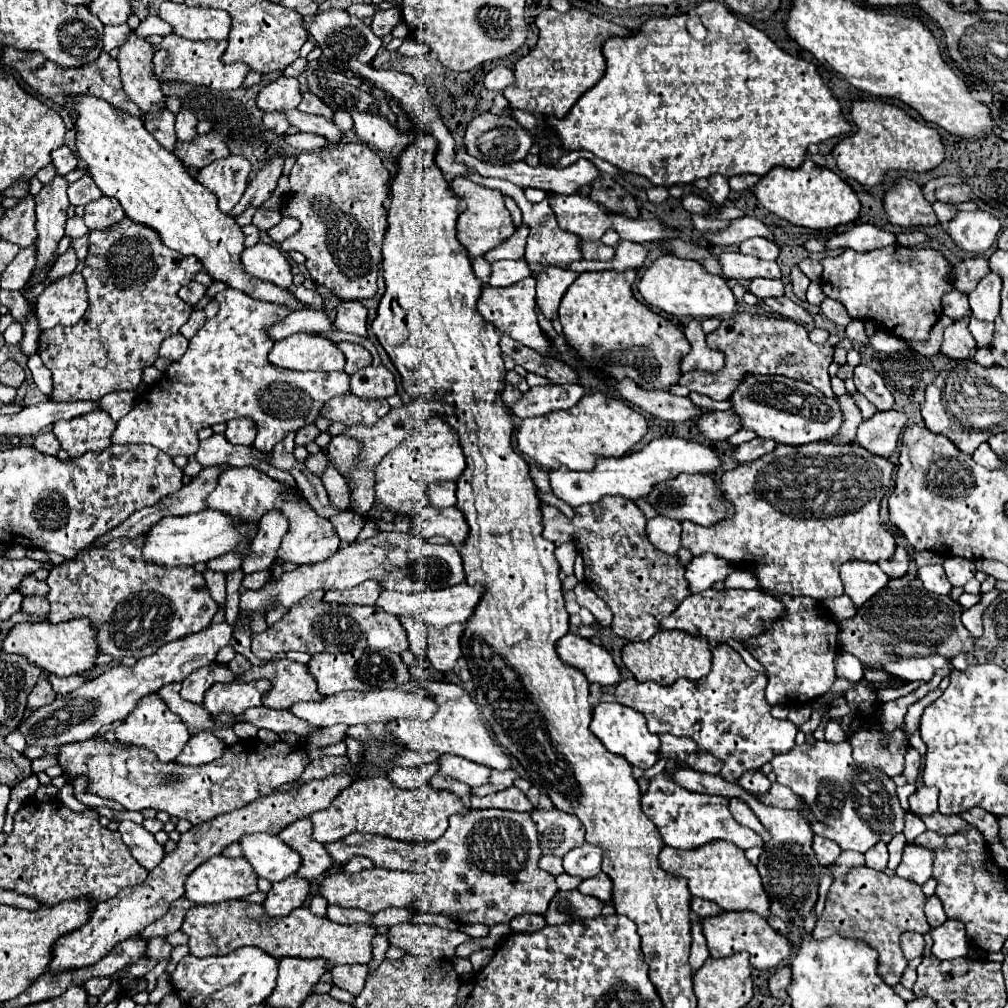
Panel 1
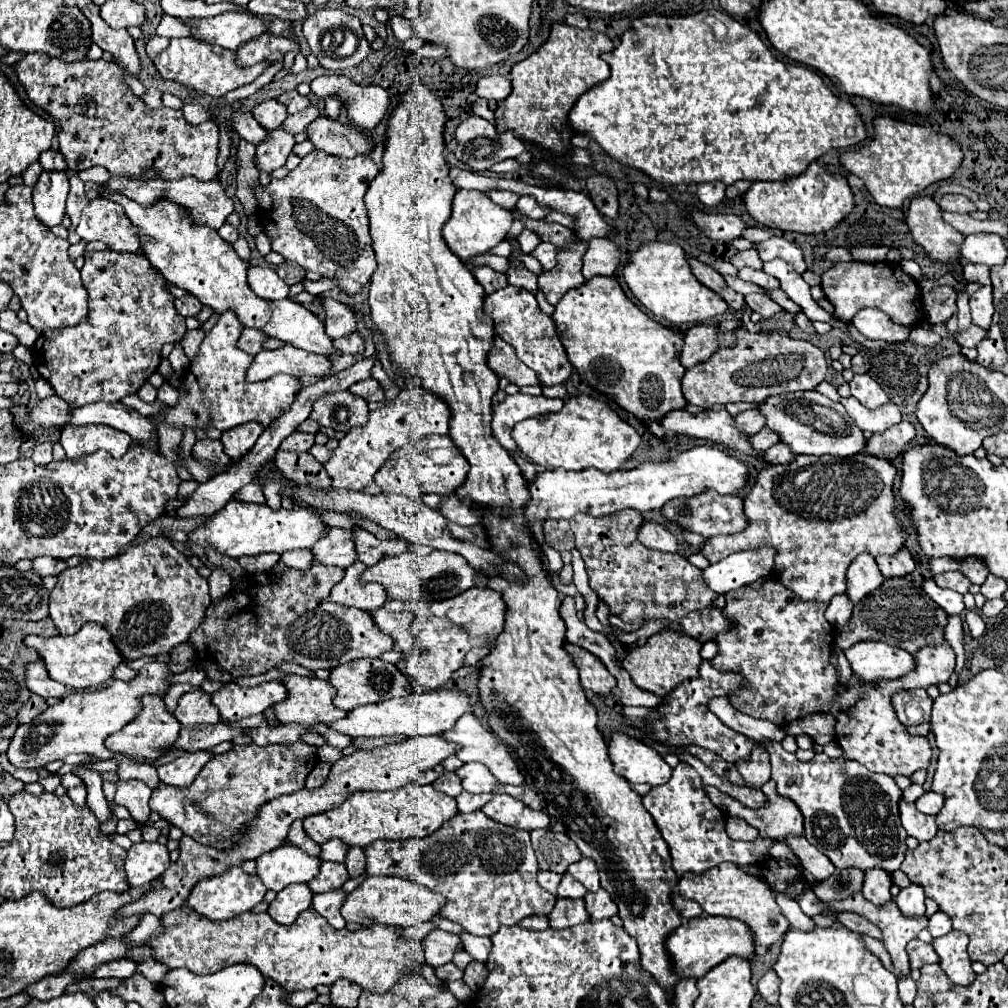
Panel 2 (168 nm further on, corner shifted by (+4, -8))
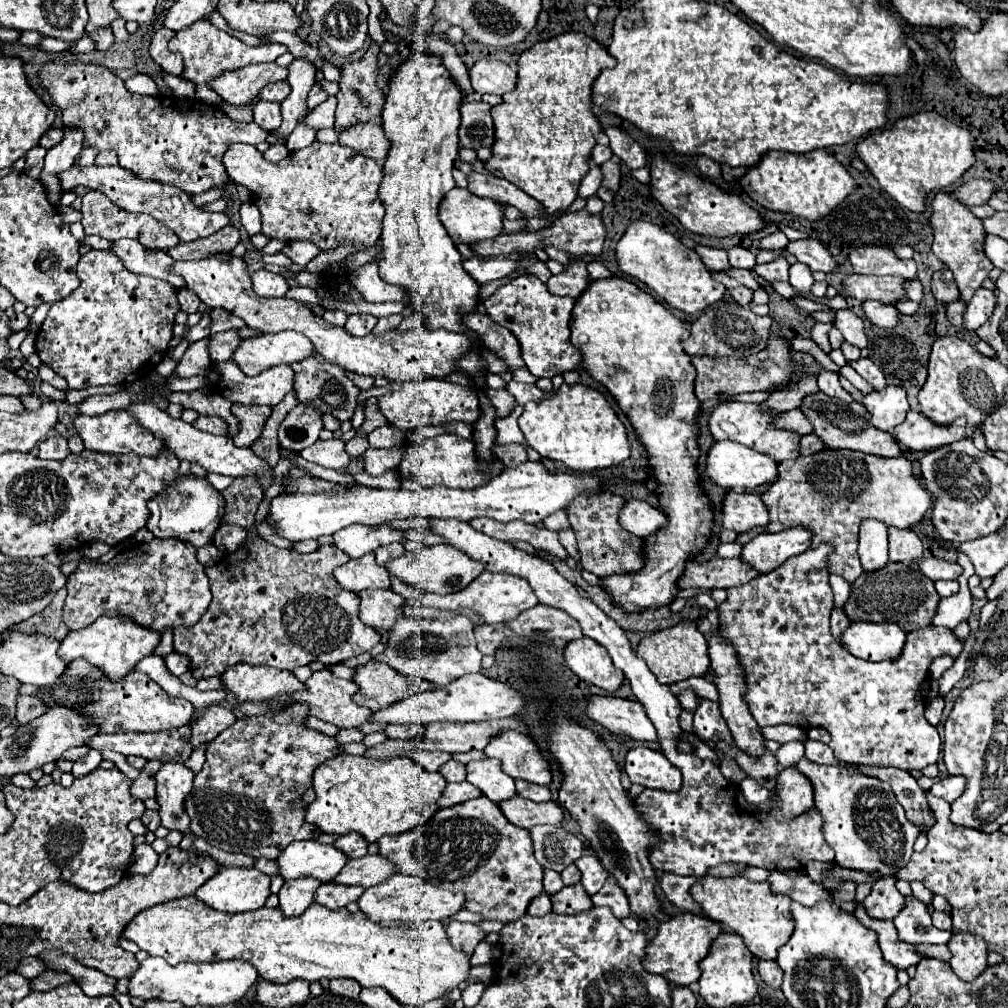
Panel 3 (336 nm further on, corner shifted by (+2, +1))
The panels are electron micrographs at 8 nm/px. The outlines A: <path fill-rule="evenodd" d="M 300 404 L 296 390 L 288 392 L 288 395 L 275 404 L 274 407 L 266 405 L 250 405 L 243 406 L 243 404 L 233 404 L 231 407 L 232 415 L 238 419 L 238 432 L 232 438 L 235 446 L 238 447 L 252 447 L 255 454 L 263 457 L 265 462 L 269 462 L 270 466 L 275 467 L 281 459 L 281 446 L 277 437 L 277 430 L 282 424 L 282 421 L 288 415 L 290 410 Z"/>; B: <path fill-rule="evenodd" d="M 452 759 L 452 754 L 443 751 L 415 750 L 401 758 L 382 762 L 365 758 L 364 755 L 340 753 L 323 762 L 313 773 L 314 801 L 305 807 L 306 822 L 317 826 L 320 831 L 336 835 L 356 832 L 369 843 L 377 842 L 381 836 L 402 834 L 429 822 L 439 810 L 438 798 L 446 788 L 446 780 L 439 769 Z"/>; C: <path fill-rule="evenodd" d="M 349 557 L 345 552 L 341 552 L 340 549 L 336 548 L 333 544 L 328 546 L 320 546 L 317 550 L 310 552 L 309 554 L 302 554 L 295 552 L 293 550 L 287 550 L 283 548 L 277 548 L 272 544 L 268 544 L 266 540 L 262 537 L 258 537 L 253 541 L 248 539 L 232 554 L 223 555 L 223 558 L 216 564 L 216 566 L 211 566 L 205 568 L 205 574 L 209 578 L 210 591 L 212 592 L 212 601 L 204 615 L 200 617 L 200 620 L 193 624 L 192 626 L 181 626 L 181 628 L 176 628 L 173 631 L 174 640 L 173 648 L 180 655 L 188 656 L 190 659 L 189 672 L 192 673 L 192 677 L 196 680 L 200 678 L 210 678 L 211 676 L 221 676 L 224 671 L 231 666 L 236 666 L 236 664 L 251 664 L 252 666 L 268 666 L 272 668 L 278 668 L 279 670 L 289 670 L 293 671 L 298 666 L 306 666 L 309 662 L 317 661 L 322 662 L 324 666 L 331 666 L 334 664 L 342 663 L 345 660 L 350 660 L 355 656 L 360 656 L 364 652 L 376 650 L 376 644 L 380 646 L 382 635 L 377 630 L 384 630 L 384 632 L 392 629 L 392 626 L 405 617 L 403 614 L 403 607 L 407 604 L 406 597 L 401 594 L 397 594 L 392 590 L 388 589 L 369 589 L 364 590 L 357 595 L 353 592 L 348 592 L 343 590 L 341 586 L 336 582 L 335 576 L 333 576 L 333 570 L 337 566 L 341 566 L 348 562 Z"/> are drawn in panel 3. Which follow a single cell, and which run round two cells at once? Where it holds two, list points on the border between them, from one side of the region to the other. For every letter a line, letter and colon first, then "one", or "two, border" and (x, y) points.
A: two, border (271, 407), (270, 414), (263, 424), (259, 436), (251, 446)
B: two, border (408, 754), (427, 771), (438, 771)
C: two, border (357, 594), (359, 600), (358, 617), (376, 630)

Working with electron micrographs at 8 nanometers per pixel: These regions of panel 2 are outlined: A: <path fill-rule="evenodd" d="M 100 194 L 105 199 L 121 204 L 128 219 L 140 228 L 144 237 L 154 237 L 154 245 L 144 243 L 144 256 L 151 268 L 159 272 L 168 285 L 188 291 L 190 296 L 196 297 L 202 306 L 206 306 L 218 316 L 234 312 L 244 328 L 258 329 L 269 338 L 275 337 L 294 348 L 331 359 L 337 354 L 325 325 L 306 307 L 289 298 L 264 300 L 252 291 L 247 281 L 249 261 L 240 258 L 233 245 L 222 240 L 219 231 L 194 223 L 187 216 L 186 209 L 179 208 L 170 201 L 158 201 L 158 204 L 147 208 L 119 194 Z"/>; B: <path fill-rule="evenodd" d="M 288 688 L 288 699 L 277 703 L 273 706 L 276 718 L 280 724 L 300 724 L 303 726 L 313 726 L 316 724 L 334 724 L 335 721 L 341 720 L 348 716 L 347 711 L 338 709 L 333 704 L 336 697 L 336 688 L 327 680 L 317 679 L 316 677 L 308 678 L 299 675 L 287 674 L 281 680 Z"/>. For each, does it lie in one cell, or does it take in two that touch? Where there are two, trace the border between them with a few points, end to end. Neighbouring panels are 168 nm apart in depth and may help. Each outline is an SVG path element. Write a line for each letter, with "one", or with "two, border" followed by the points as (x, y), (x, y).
A: one
B: one

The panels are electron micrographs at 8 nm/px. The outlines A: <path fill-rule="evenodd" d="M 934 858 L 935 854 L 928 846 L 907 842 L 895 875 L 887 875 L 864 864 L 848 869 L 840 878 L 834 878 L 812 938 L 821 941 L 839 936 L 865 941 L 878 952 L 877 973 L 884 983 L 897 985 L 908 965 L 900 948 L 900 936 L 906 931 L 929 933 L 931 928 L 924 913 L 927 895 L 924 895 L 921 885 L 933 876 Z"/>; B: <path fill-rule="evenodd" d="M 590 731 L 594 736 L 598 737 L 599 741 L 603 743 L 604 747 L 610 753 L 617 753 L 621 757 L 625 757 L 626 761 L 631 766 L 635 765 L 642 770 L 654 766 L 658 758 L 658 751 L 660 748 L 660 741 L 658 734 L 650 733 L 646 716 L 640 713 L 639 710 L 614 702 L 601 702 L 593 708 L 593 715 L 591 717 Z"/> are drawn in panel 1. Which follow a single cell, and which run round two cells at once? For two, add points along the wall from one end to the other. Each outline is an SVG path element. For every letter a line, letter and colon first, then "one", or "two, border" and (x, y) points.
A: two, border (895, 875), (898, 874), (914, 880), (920, 885)
B: one

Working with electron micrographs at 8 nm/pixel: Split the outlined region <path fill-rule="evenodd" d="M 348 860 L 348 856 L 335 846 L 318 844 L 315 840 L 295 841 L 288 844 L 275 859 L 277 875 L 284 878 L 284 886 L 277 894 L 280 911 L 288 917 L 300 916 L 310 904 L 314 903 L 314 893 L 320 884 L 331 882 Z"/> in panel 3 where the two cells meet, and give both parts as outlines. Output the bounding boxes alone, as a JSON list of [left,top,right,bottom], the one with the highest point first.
[[275,840,348,883],[277,877,320,917]]

